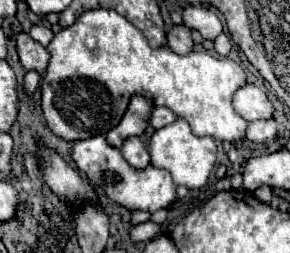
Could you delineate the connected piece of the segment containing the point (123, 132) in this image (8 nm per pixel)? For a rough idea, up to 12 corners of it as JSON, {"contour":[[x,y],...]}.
{"contour":[[134,96],[120,124],[106,134],[120,148],[128,136],[144,134],[154,104]]}

